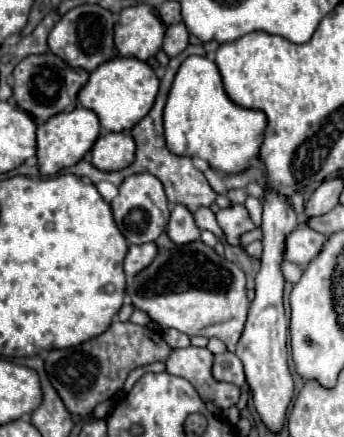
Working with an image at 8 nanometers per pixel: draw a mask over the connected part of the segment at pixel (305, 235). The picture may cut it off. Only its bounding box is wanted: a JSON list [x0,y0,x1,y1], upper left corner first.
[284,227,326,267]

